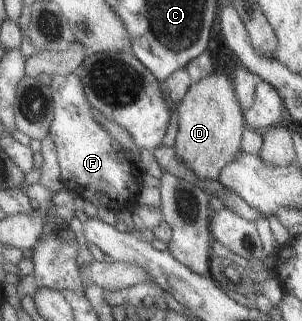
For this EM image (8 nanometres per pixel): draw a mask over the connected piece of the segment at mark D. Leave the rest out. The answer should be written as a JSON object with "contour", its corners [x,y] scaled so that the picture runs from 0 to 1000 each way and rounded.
{"contour":[[[709,224],[642,262],[599,308],[589,340],[589,408],[579,483],[652,551],[719,561],[728,536],[798,470],[808,358],[791,333],[772,265],[738,227]]]}

